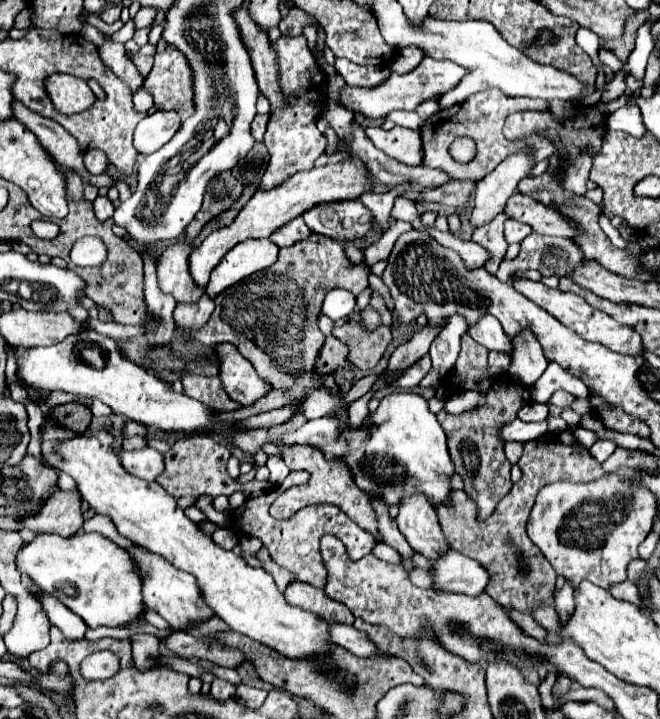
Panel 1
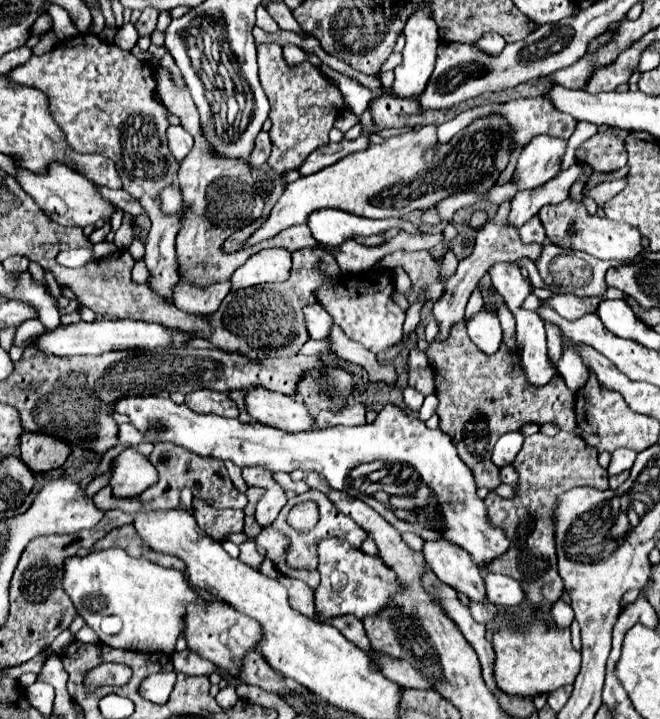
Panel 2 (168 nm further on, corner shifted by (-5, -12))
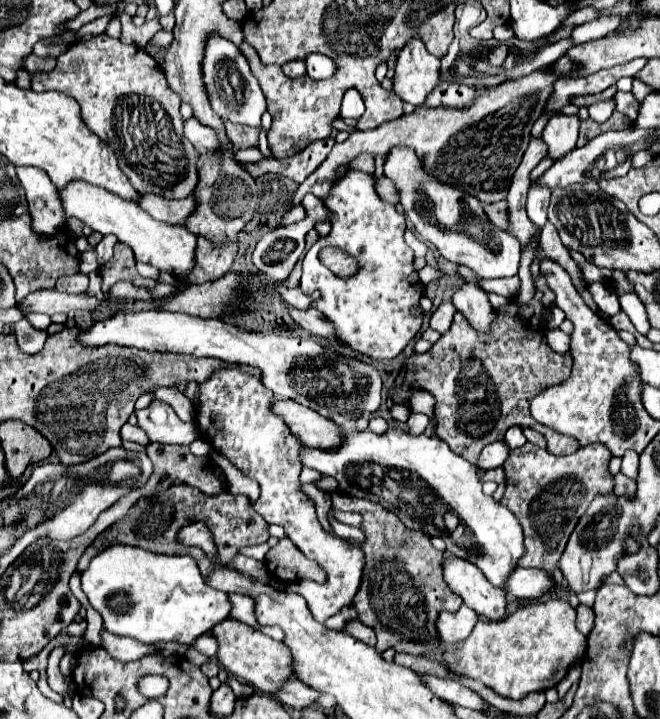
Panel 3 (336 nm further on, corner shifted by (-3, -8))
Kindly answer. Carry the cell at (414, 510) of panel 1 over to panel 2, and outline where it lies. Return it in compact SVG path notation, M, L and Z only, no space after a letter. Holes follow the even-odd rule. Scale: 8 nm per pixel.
M445 538L425 540L423 556L427 566L441 582L449 584L457 592L467 594L471 600L485 600L485 588L481 584L483 576L463 548L449 544Z

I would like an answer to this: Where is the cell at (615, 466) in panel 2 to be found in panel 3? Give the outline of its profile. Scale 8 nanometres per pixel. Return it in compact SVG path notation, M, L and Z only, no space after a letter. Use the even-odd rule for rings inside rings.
M631 450L625 452L621 472L623 472L625 476L629 476L631 480L635 480L635 476L637 476L637 472L639 472L639 454L637 454L637 452L631 452Z

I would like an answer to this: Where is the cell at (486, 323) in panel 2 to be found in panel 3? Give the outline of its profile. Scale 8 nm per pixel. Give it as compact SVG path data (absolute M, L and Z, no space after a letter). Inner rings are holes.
M463 284L453 294L453 304L477 332L489 332L491 322L495 320L495 310L487 300L487 292L475 284Z

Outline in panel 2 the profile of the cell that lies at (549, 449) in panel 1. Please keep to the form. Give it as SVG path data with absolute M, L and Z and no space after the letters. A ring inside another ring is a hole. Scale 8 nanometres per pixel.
M559 432L557 436L535 434L525 438L525 444L513 466L519 472L517 496L505 500L493 492L483 500L487 508L489 522L495 528L501 528L509 536L509 552L505 556L497 556L491 564L481 568L481 572L497 572L513 576L521 588L525 588L525 600L543 610L545 606L551 608L559 596L563 594L563 580L557 574L557 556L555 556L555 542L553 542L553 522L551 512L557 496L575 488L575 486L593 486L597 490L607 488L607 470L597 462L597 450L589 448L581 436L575 432Z

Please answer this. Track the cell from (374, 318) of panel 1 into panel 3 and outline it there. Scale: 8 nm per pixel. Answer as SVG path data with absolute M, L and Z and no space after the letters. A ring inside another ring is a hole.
M351 170L339 182L327 200L323 200L325 208L331 212L331 232L325 238L319 238L305 254L303 258L303 274L301 274L301 290L305 296L311 298L311 306L315 306L327 320L335 326L335 336L349 346L351 350L365 354L373 360L391 360L403 352L403 348L415 338L423 324L423 314L413 314L411 308L419 306L419 298L425 294L425 284L419 280L419 274L413 266L413 250L405 244L403 232L405 232L405 216L395 210L393 204L387 204L379 198L375 192L375 182L371 174ZM323 246L341 246L345 248L353 258L359 260L361 268L351 278L339 278L329 268L325 268L319 262L319 250Z

